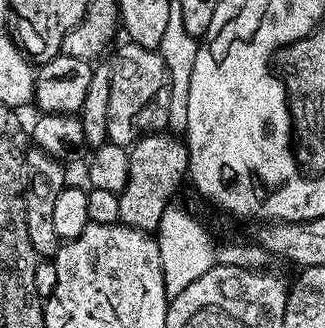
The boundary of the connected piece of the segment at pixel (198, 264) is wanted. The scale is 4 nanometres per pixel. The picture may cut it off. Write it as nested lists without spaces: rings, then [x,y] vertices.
[[[178,204],[168,206],[167,211],[161,216],[161,224],[154,240],[159,245],[163,259],[163,275],[165,276],[165,292],[168,299],[181,296],[193,280],[205,276],[214,266],[246,266],[247,250],[243,246],[223,246],[218,250],[215,242],[209,235],[203,234],[199,226],[195,226],[195,218],[187,210],[182,210]]]

